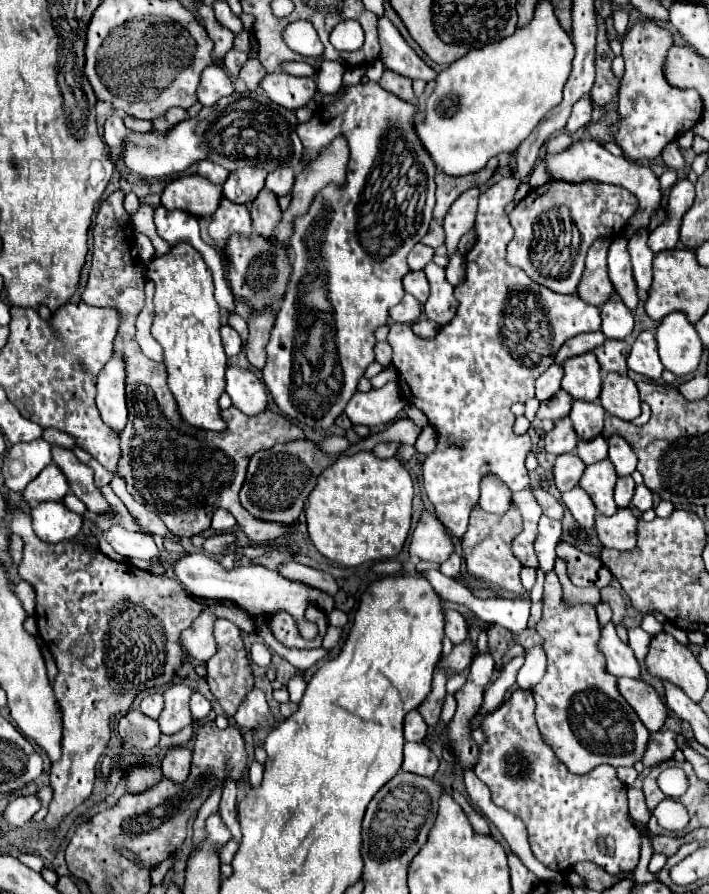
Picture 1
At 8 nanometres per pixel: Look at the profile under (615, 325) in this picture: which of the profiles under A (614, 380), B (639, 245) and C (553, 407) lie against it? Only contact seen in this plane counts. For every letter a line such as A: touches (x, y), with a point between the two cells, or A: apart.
A: apart
B: apart
C: apart

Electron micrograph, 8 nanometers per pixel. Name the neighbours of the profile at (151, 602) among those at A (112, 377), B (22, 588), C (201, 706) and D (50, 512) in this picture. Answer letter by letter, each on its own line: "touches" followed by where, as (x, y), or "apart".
A: apart
B: touches (34, 593)
C: apart
D: touches (44, 540)

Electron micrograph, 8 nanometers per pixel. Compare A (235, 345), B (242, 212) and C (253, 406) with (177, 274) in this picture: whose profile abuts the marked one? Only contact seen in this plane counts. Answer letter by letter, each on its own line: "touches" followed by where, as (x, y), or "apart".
A: touches (222, 342)
B: apart
C: touches (225, 378)

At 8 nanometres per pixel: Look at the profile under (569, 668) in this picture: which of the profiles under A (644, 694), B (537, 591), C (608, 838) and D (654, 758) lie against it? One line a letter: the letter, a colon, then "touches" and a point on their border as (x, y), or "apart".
A: touches (631, 706)
B: touches (543, 585)
C: touches (551, 747)
D: touches (645, 747)

